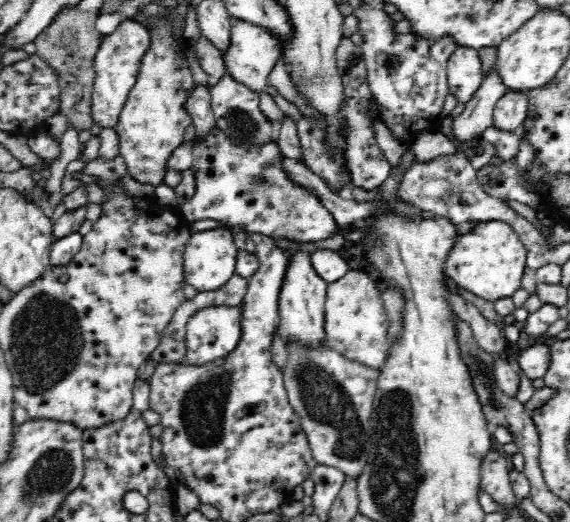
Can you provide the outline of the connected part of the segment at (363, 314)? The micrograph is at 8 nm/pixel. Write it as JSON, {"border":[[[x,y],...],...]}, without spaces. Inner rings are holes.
{"border":[[[356,268],[348,271],[336,282],[328,283],[325,298],[325,344],[338,351],[348,361],[358,361],[376,370],[380,370],[384,366],[390,348],[389,320],[381,291],[378,289],[379,287],[374,284],[374,280],[369,275],[362,269]]]}

